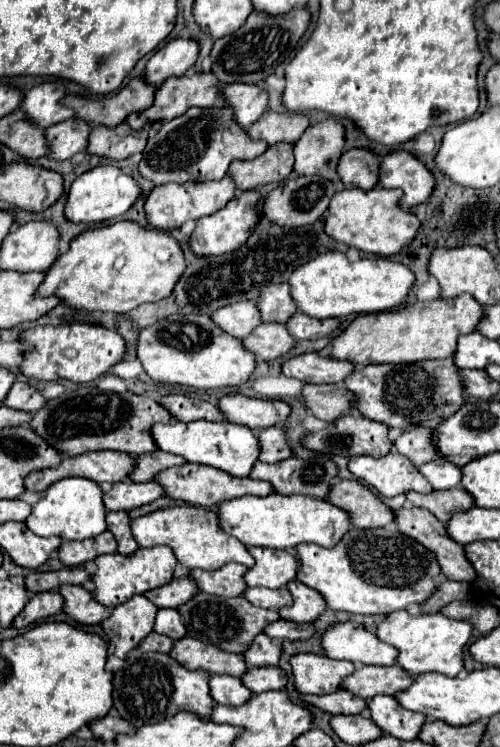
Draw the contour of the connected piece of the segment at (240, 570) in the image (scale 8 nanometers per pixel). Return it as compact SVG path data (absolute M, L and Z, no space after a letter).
M226 564L224 568L218 568L216 572L190 570L190 574L202 592L228 598L228 596L242 596L244 590L248 588L244 580L246 570L248 568L244 568L242 564Z

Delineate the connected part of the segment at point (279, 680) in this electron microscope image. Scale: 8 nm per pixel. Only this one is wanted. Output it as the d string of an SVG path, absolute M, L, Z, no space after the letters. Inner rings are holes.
M264 666L264 668L250 668L244 676L242 682L254 692L268 692L268 690L282 690L286 688L286 674L278 666Z

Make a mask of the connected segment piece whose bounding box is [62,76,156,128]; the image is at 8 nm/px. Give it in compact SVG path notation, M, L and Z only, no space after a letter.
M134 78L114 96L104 98L80 98L66 96L62 104L74 110L74 118L86 122L88 126L106 126L116 128L132 112L142 112L152 104L154 86L146 84L144 78Z

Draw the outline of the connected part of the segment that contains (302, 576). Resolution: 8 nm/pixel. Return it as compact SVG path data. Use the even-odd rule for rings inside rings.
M396 524L364 530L352 528L336 548L300 544L298 580L318 590L332 610L350 614L392 614L410 604L424 604L444 578L436 554L396 530Z

